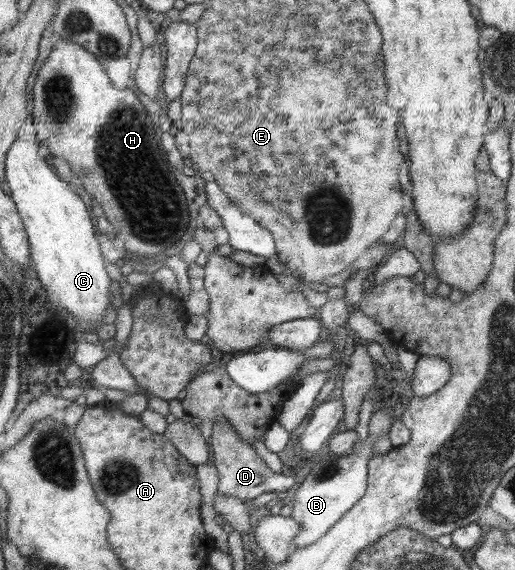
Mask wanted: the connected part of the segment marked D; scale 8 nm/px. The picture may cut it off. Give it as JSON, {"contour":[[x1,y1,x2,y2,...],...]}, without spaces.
{"contour":[[223,418,213,422,208,444,211,449,210,463,216,468,217,474,219,474,217,493,221,495,232,496,249,502,263,494,263,492,285,492,287,488,291,488,293,485,293,477,283,475,282,473,273,473,255,453,253,447,245,444,237,436,233,426,229,426]]}

